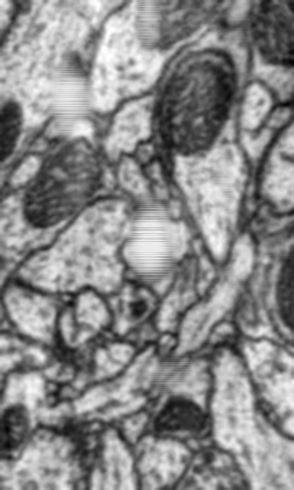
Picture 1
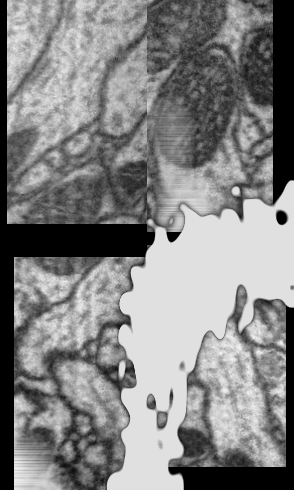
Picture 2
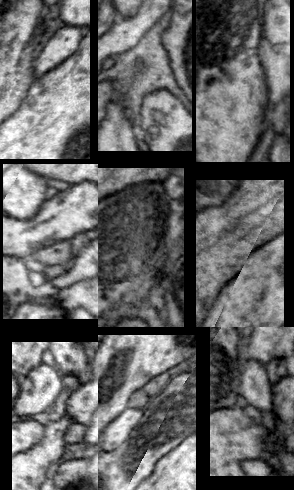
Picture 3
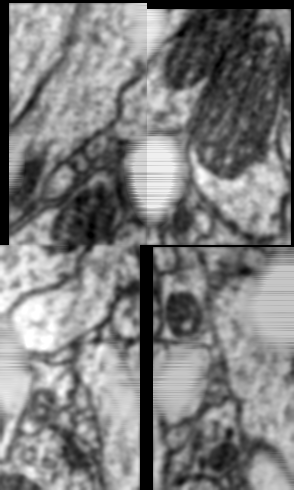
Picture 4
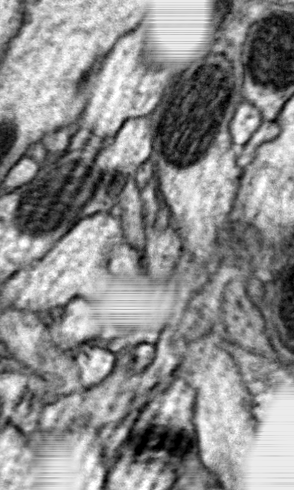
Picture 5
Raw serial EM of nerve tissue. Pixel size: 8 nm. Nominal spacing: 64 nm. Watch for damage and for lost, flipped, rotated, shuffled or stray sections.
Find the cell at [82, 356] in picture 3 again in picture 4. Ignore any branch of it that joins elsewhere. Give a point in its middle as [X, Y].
[163, 255]

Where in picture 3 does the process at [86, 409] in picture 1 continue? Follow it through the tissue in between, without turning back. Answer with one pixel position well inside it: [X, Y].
[17, 479]

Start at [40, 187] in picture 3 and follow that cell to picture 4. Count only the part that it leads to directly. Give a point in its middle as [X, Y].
[123, 430]

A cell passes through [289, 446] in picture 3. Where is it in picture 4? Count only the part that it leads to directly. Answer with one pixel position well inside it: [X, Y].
[202, 220]

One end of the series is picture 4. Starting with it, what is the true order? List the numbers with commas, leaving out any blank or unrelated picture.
4, 2, 5, 1, 3

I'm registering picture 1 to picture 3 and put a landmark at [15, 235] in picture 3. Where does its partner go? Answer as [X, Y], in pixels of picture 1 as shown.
[29, 351]

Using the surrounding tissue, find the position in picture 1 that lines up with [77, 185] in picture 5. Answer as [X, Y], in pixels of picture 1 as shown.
[76, 175]

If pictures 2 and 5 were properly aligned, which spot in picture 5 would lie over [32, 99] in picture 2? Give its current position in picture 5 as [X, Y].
[2, 103]

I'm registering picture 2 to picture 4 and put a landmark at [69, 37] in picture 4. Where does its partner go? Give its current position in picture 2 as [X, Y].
[52, 26]

